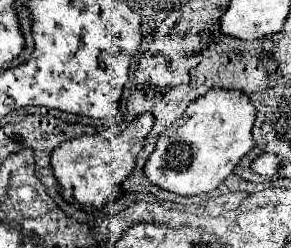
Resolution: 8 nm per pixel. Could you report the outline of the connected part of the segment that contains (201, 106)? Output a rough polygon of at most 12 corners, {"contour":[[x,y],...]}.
{"contour":[[213,88],[159,136],[143,172],[211,192],[253,150],[255,108]]}

